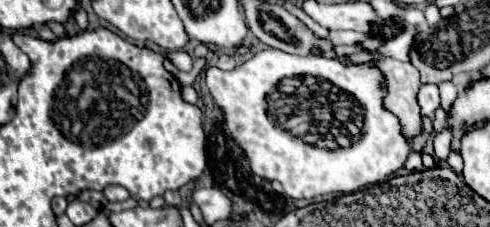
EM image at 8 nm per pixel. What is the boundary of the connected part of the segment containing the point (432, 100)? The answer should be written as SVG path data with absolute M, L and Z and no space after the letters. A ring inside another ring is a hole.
M422 84L418 92L418 104L422 108L422 116L434 114L434 110L440 106L440 94L436 84Z

